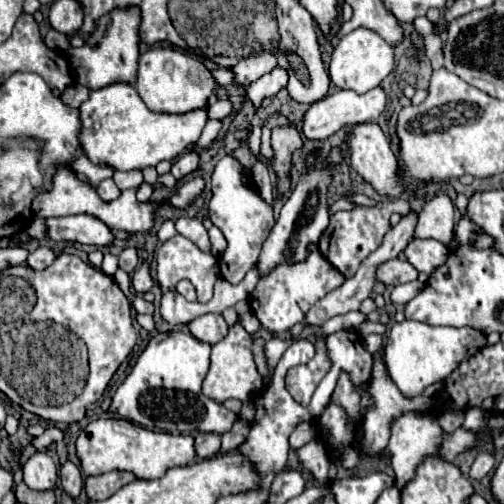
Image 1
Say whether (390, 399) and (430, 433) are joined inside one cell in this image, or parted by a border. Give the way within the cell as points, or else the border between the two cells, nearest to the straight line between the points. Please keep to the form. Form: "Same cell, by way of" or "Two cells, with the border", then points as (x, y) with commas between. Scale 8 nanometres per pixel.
Two cells, with the border (387, 450), (392, 426), (402, 414), (411, 411), (432, 413)

